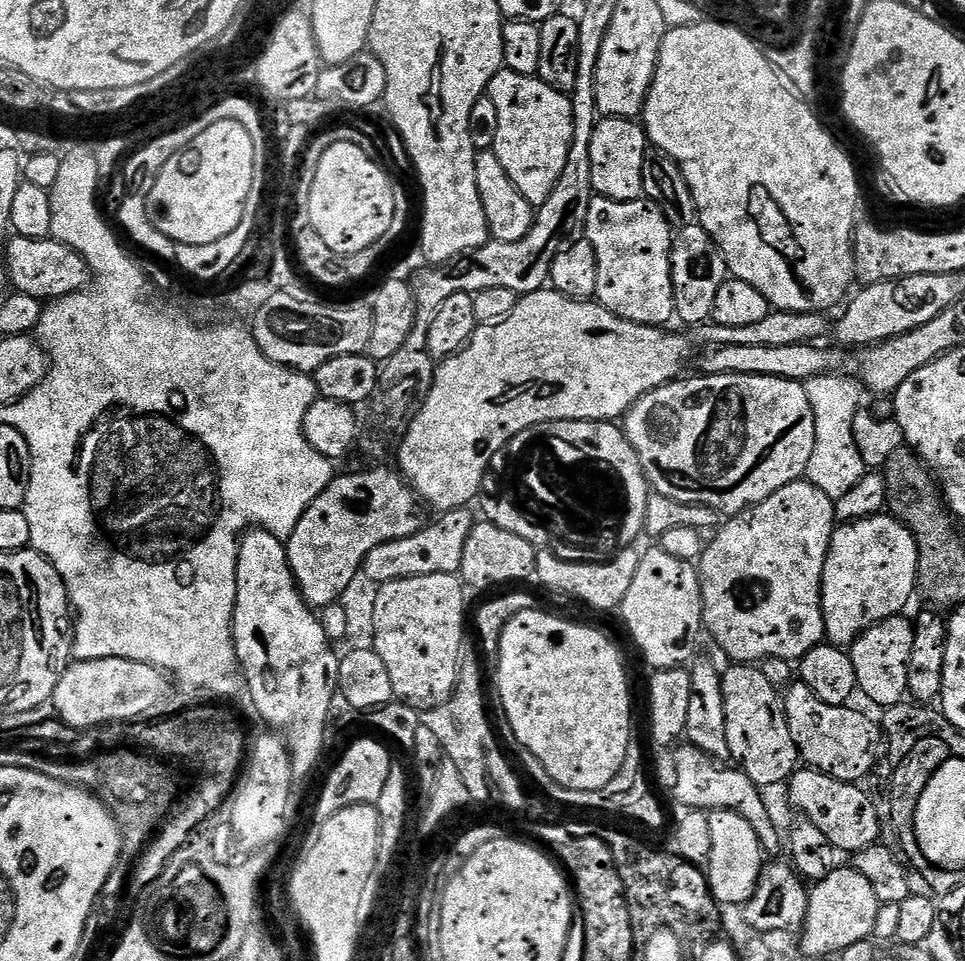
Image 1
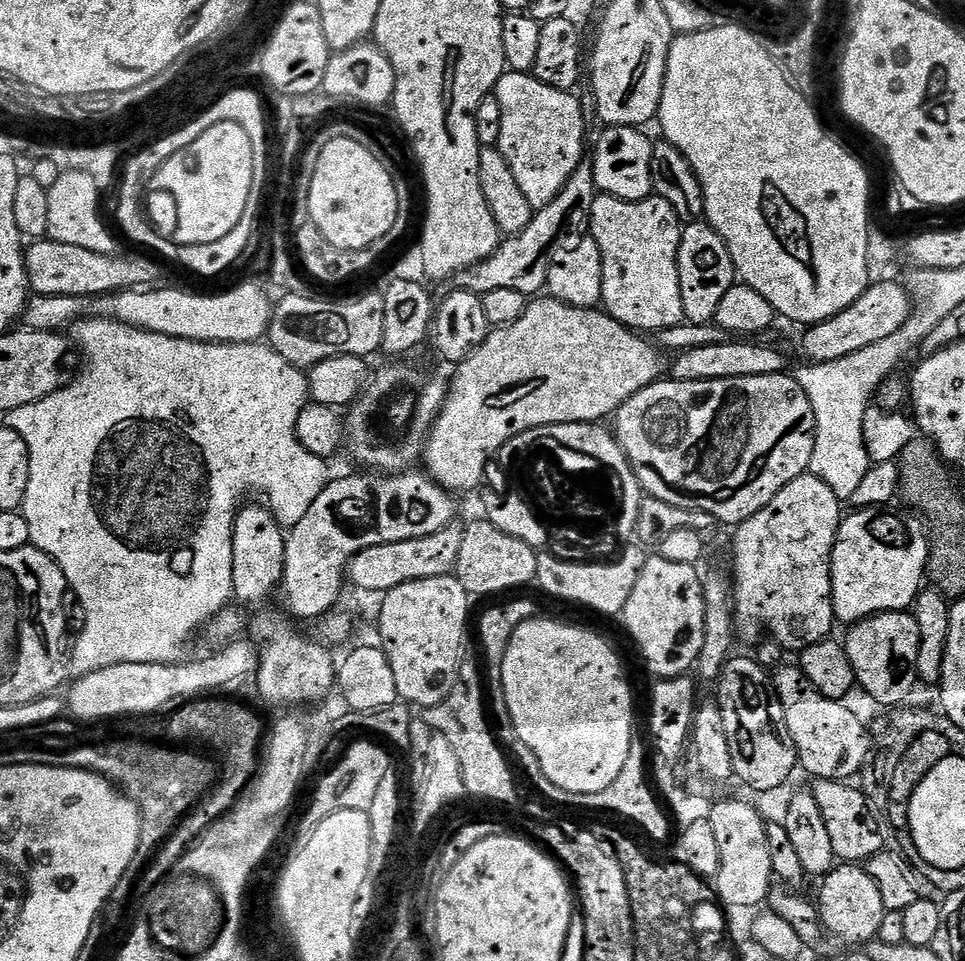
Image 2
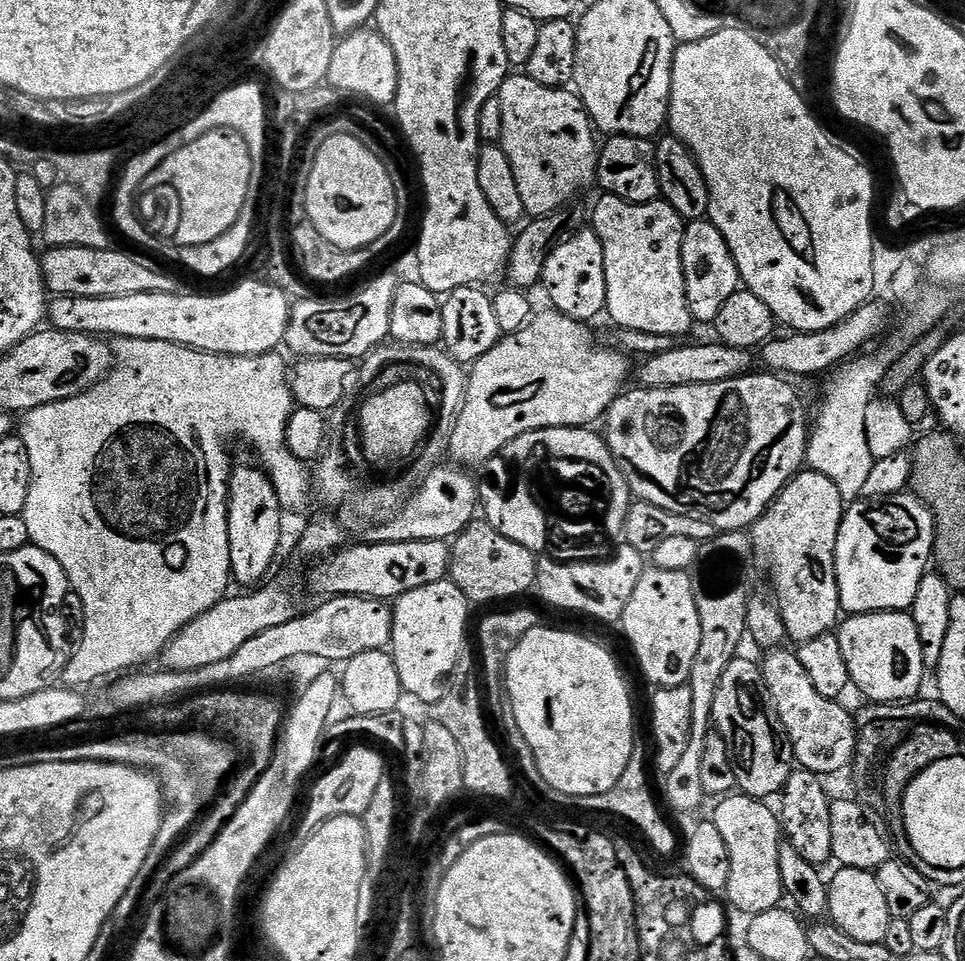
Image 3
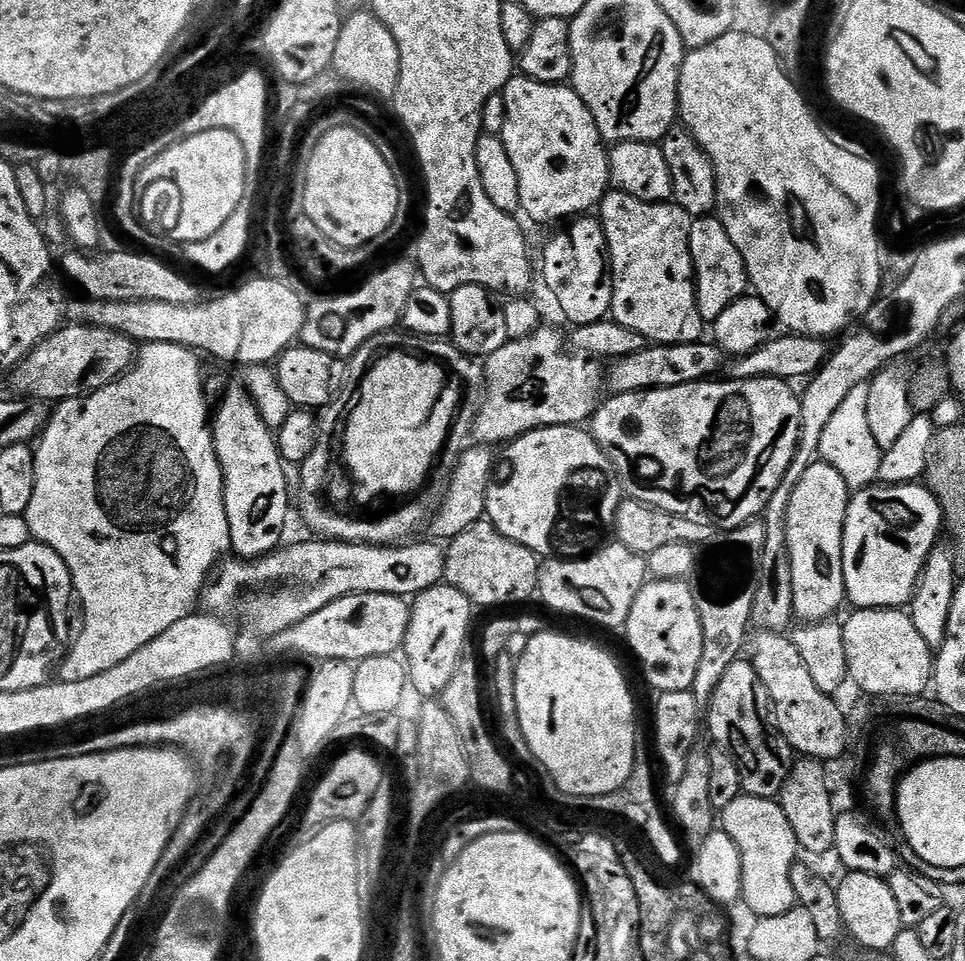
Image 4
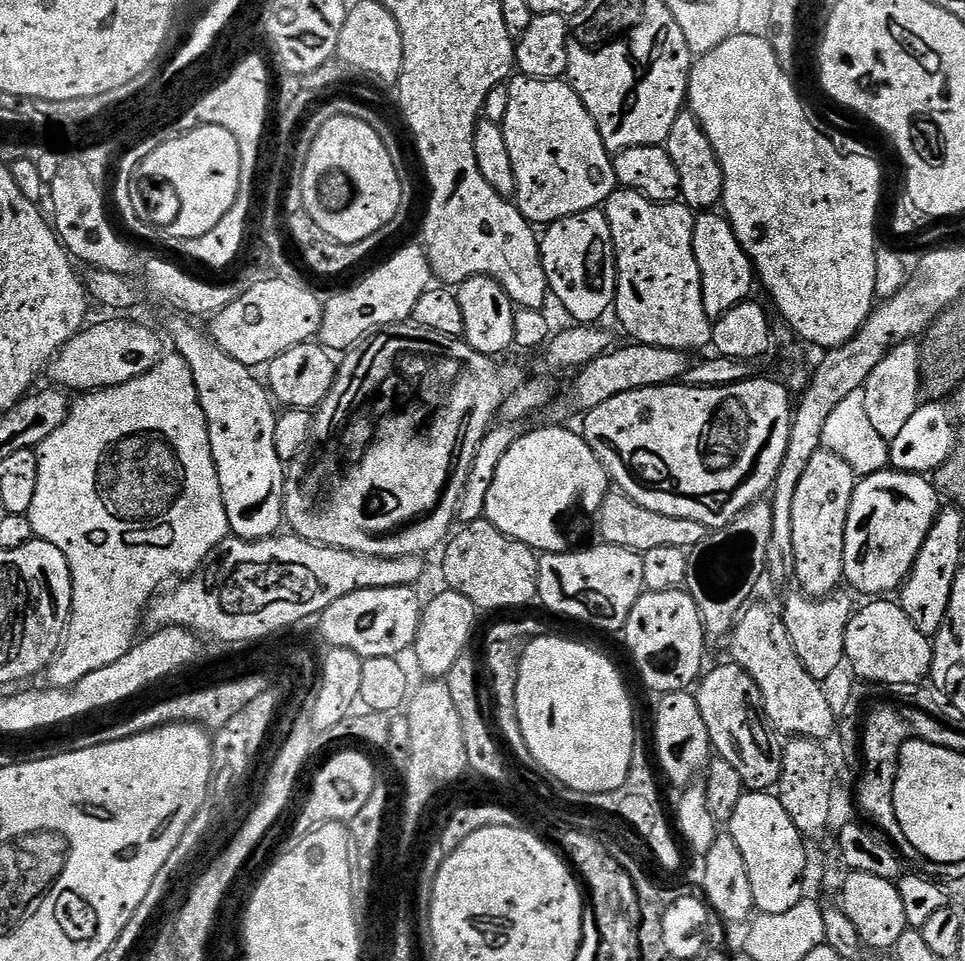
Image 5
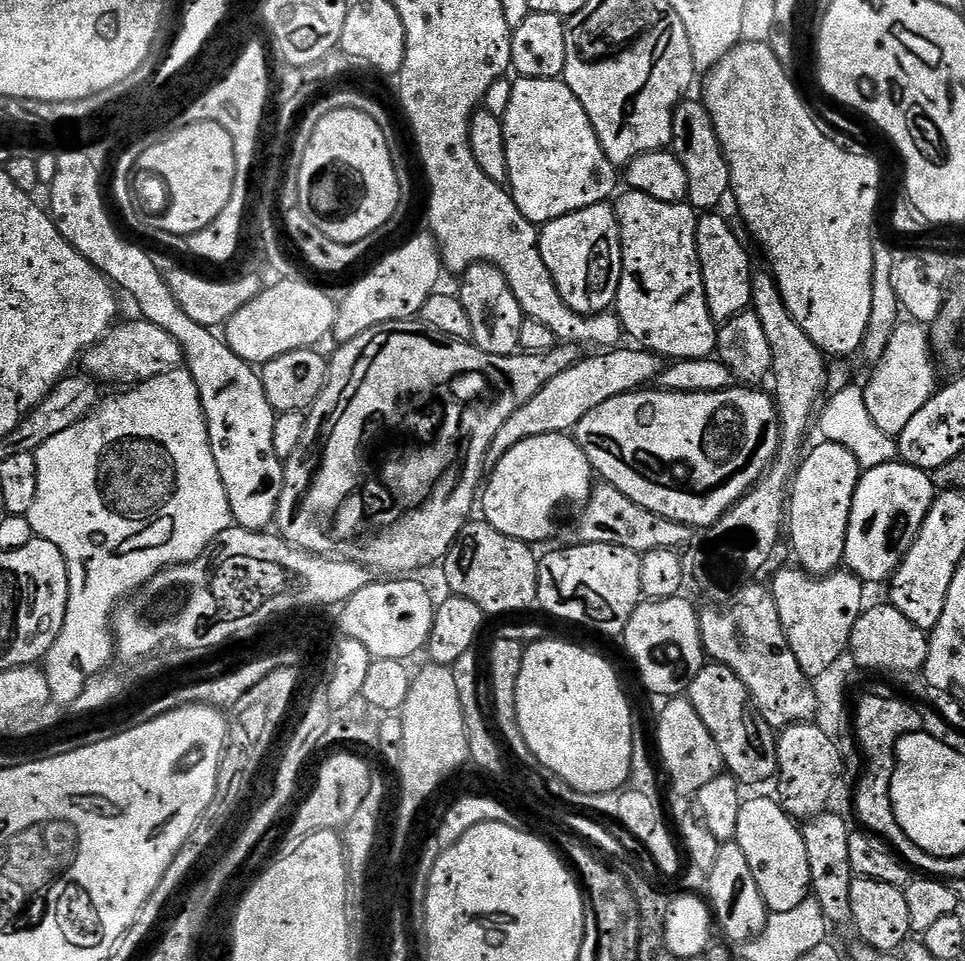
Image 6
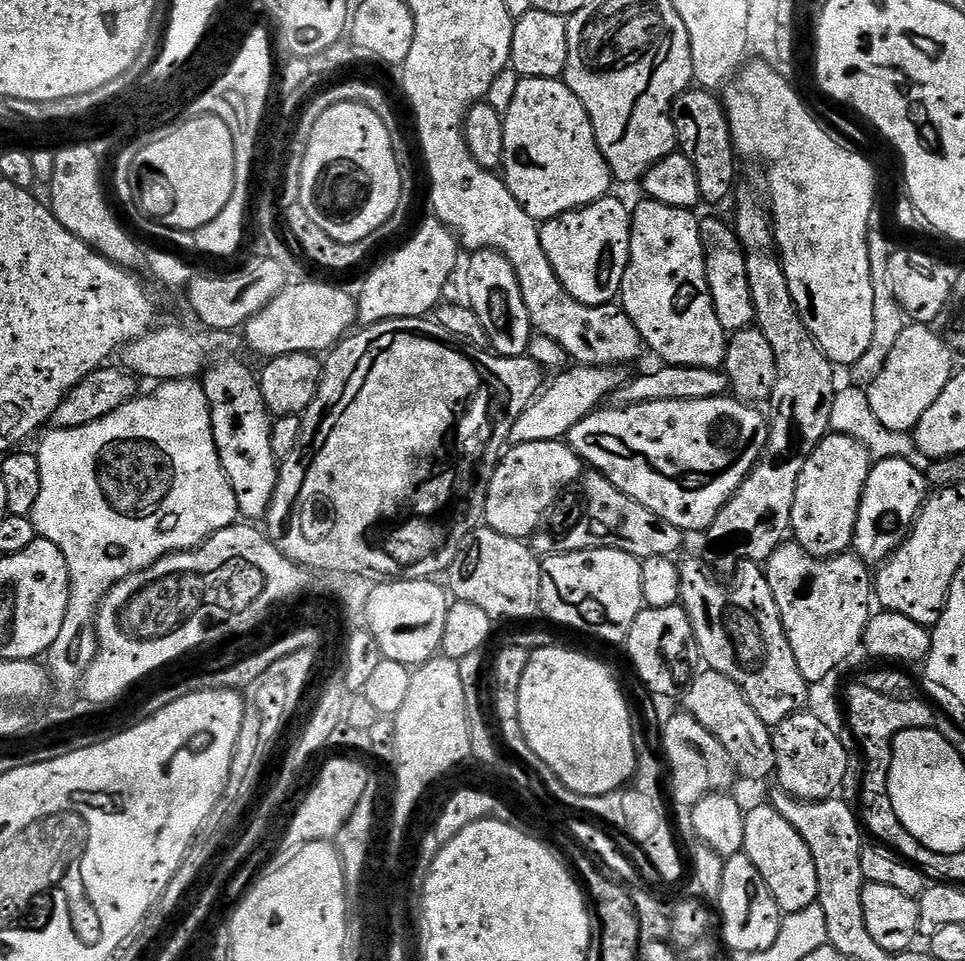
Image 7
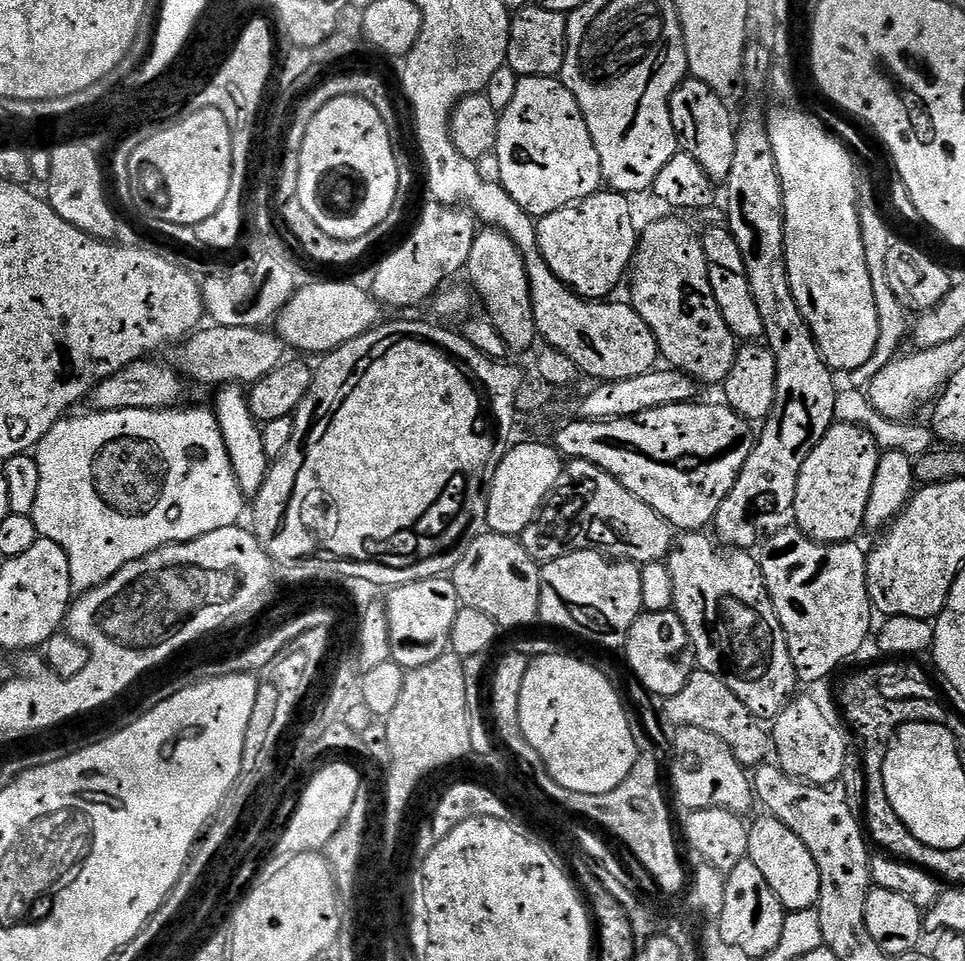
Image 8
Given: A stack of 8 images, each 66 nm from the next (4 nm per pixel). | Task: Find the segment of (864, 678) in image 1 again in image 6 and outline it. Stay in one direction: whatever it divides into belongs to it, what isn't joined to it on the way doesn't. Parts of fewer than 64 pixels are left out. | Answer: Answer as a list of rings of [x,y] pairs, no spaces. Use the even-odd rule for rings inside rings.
[[[883,602],[877,608],[865,607],[864,613],[854,622],[850,656],[856,659],[857,669],[869,668],[872,672],[916,672],[924,667],[928,657],[929,637],[925,629],[914,626],[906,614],[902,614],[891,603]]]

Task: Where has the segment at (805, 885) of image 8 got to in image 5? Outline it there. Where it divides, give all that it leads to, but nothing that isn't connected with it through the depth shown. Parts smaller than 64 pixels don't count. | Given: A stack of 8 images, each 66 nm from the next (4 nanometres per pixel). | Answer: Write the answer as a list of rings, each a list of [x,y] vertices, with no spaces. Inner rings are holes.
[[[745,791],[742,798],[738,798],[738,806],[734,806],[734,814],[726,821],[726,832],[738,842],[738,850],[742,850],[742,858],[746,861],[746,874],[750,874],[750,894],[754,894],[757,913],[769,916],[770,914],[783,914],[798,906],[800,900],[805,899],[804,867],[808,864],[806,841],[800,835],[798,826],[790,822],[790,814],[786,814],[786,806],[782,806],[779,795],[771,791],[754,792]]]

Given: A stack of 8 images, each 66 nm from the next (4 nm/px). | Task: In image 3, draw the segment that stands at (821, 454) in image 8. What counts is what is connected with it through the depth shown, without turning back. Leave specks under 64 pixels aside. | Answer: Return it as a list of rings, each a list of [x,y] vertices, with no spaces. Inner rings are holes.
[[[801,470],[750,529],[753,549],[768,559],[768,568],[776,579],[774,596],[784,615],[787,639],[796,640],[797,645],[829,635],[842,619],[836,547],[845,511],[846,501],[826,474]]]

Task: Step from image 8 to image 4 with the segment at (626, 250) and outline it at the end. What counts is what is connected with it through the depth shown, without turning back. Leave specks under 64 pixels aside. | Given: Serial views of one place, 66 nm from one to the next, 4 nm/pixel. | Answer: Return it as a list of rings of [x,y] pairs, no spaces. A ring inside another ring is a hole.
[[[592,214],[581,215],[568,226],[544,248],[544,284],[552,291],[569,325],[598,322],[612,310],[612,265],[608,263],[606,234]]]

